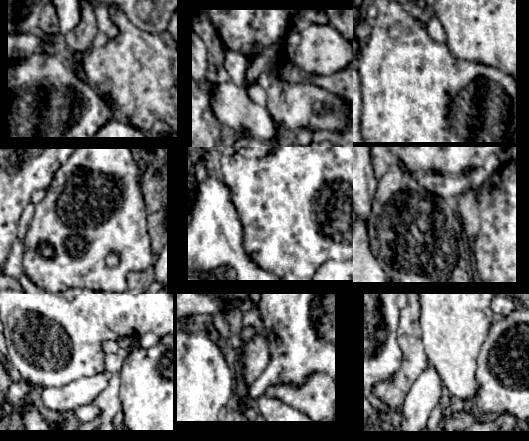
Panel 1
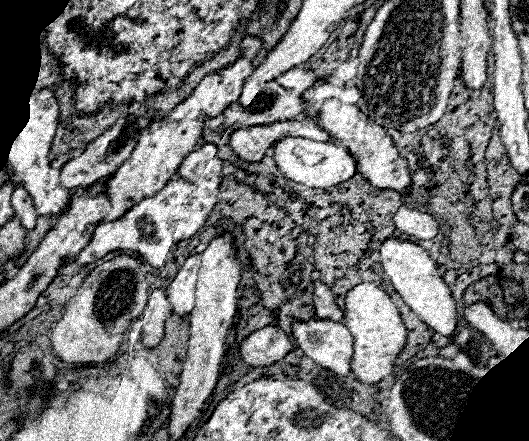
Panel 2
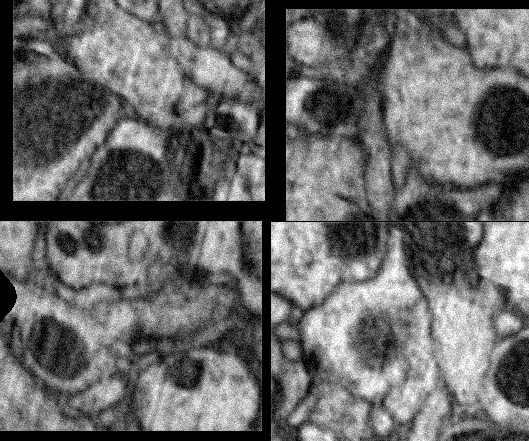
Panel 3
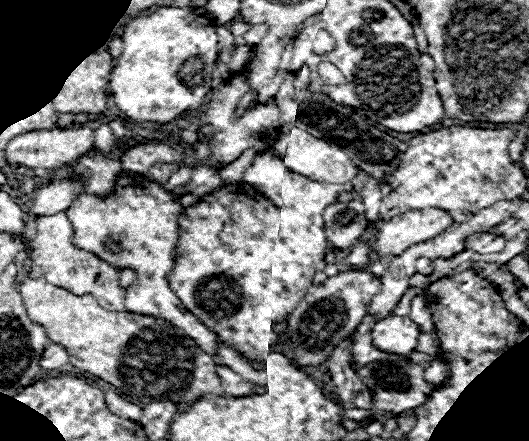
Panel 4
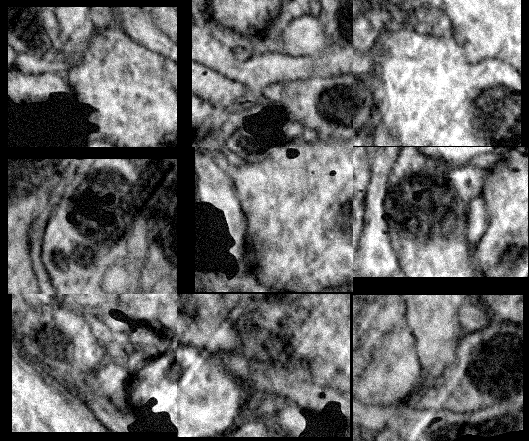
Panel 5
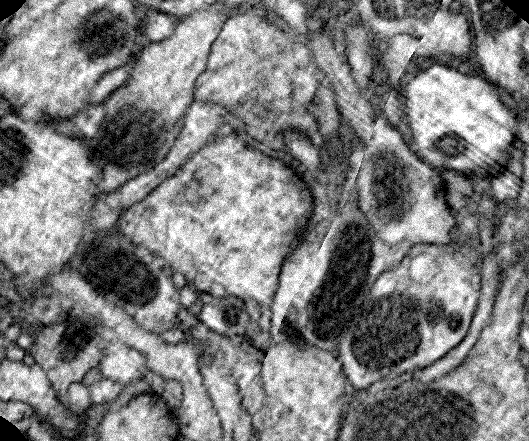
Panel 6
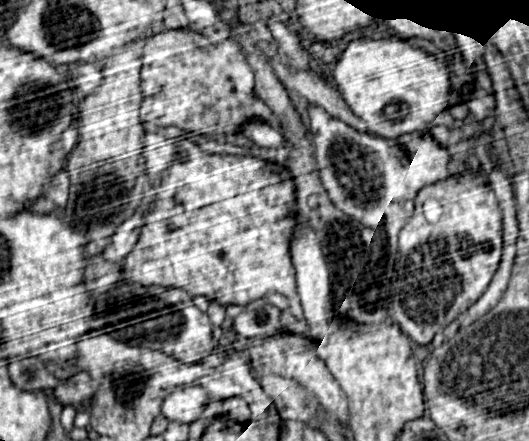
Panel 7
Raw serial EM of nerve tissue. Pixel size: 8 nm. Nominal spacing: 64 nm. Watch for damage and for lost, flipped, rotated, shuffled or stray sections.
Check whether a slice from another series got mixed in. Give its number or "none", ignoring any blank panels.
2

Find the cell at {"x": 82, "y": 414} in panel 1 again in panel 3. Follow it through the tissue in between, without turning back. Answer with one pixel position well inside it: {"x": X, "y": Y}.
{"x": 113, "y": 418}

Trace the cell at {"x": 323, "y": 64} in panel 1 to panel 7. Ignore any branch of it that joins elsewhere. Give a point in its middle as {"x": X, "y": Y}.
{"x": 184, "y": 405}

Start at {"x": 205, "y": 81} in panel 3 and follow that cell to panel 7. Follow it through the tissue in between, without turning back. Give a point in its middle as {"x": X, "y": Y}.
{"x": 311, "y": 373}

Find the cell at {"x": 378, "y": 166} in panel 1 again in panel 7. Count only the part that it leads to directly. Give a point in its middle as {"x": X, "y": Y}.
{"x": 99, "y": 275}

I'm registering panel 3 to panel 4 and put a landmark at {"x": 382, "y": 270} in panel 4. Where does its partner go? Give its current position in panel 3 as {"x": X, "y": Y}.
{"x": 247, "y": 61}

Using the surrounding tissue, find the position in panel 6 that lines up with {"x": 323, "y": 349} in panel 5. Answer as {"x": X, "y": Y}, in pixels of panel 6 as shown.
{"x": 294, "y": 95}

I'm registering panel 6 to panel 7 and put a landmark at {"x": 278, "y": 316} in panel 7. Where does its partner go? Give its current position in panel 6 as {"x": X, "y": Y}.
{"x": 245, "y": 321}

